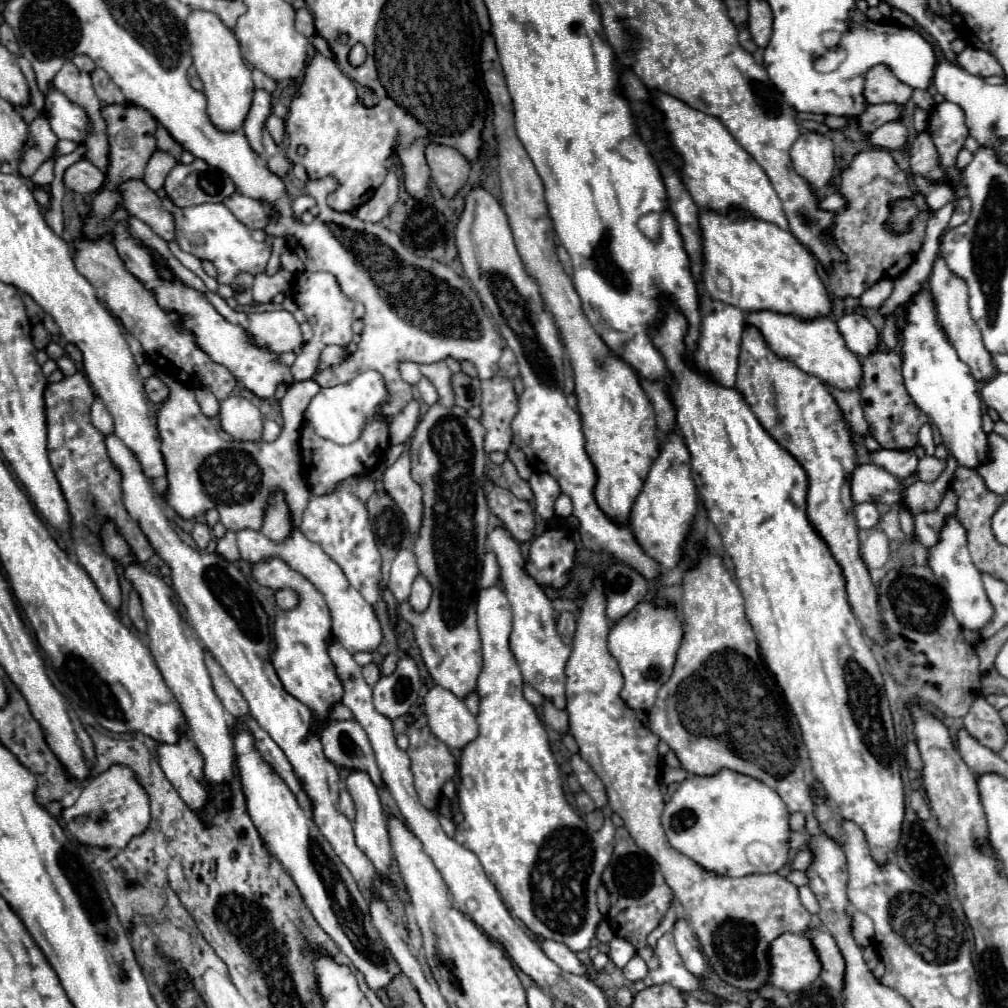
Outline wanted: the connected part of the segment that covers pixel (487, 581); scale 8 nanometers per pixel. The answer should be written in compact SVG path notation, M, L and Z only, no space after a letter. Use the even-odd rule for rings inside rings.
M487 554L485 556L485 562L483 562L483 578L481 578L481 588L489 588L489 586L495 586L499 578L499 566L497 566L497 560L493 554Z

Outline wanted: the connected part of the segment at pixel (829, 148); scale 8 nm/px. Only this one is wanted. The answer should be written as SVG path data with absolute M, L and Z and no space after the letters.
M805 132L791 148L791 160L795 172L805 178L811 188L819 190L827 186L835 168L833 142L817 132Z

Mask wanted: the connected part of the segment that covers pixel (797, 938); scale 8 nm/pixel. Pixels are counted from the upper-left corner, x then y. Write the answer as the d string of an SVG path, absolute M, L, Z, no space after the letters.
M781 934L769 948L769 982L785 992L803 990L819 976L819 958L803 934Z

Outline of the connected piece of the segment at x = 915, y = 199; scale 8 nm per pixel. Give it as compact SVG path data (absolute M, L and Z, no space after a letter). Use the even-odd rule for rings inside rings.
M915 192L911 198L897 198L889 204L887 224L895 234L905 234L911 230L917 216L925 210L929 210L929 206L927 206L925 194L921 192Z

